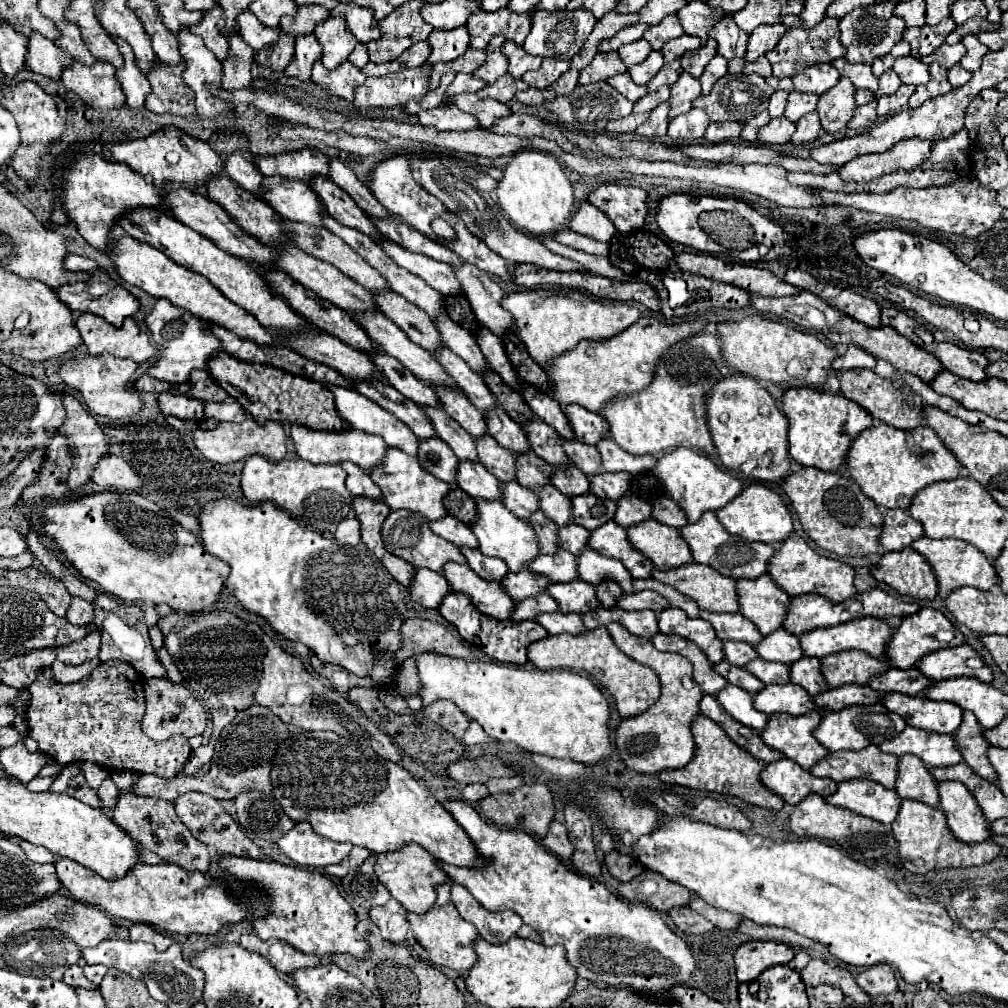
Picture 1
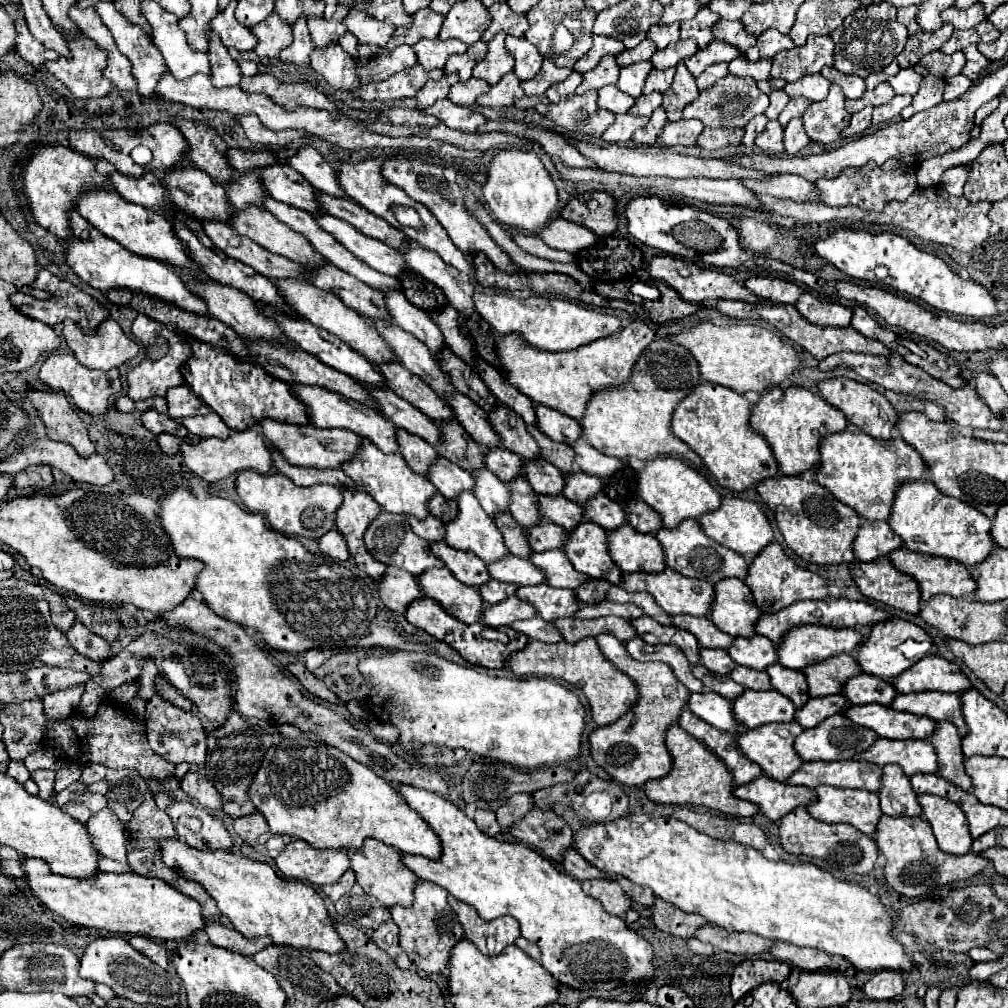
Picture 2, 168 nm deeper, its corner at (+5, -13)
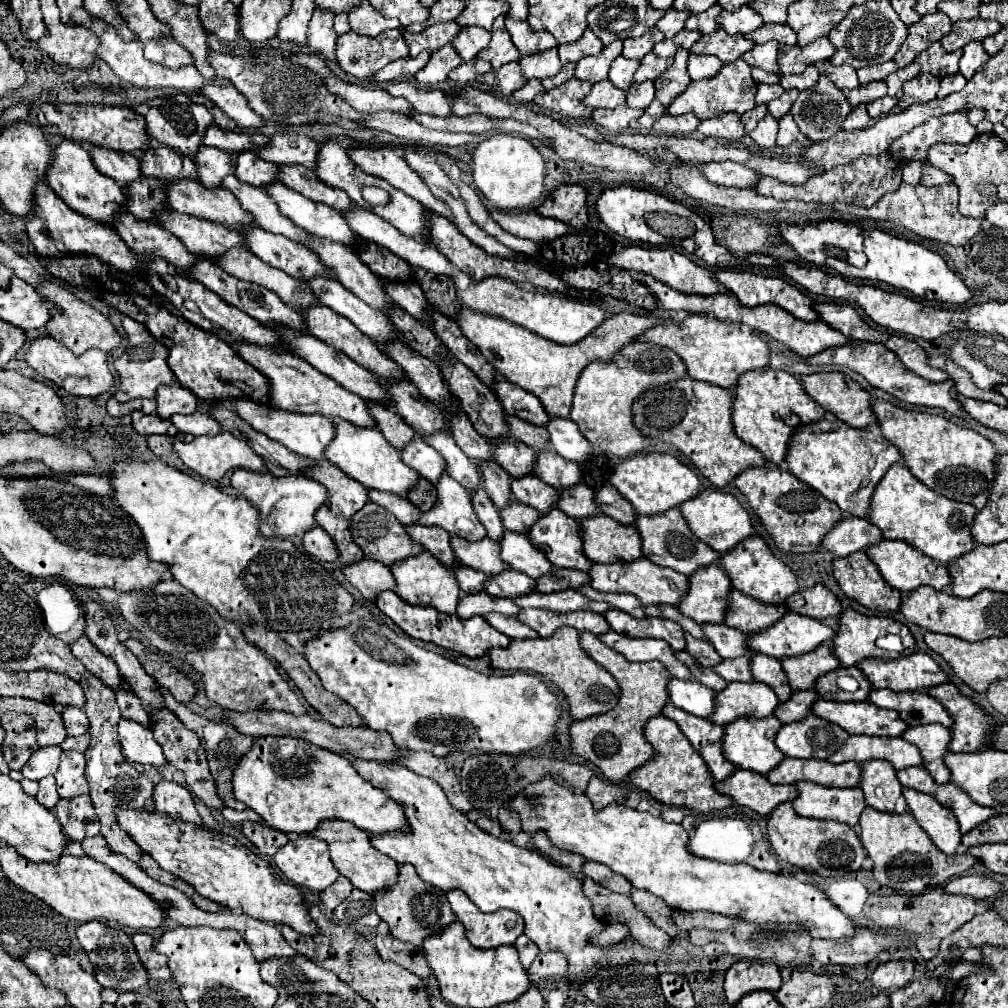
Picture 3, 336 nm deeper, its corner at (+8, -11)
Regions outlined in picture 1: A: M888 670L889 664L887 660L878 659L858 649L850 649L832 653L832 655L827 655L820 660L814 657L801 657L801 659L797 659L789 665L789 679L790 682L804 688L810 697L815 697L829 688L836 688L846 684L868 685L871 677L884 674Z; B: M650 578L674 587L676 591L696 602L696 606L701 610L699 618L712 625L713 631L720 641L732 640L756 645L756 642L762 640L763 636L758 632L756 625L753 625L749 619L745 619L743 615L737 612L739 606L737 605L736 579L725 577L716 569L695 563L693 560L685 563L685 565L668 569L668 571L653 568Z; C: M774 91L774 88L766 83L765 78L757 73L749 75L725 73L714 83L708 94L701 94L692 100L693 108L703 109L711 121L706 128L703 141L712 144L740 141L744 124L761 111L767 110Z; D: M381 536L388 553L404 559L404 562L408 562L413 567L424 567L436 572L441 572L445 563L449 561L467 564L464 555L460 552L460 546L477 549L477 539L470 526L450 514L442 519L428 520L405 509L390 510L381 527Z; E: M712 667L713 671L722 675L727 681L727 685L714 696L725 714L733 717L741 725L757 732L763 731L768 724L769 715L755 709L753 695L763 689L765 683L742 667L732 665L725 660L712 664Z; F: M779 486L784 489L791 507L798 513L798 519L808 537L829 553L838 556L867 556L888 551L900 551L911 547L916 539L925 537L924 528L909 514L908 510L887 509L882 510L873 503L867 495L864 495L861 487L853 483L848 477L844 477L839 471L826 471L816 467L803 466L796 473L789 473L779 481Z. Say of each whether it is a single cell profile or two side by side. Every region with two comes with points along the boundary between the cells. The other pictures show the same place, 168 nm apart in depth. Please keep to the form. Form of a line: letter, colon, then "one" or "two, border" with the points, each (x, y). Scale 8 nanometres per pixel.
A: two, border (820, 660), (819, 671), (828, 688)
B: two, border (701, 610), (719, 612), (736, 612)
C: two, border (711, 122), (731, 120), (739, 121), (743, 124)
D: two, border (429, 520), (427, 524), (433, 532), (440, 537), (450, 540), (459, 548)
E: two, border (727, 683), (729, 682), (732, 685), (744, 688), (752, 695)
F: two, border (883, 511), (883, 520), (880, 523), (880, 531), (877, 535), (878, 545), (881, 550)

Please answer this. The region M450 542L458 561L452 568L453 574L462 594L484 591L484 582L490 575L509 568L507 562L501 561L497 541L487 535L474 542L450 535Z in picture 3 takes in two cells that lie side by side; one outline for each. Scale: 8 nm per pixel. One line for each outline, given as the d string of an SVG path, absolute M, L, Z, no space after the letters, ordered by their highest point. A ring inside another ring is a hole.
M450 535L451 548L457 561L463 566L493 575L507 570L507 562L501 561L500 548L497 541L489 536L470 542L461 536Z
M459 562L452 569L457 586L460 588L462 594L484 591L484 582L490 579L490 575L468 566L463 566Z

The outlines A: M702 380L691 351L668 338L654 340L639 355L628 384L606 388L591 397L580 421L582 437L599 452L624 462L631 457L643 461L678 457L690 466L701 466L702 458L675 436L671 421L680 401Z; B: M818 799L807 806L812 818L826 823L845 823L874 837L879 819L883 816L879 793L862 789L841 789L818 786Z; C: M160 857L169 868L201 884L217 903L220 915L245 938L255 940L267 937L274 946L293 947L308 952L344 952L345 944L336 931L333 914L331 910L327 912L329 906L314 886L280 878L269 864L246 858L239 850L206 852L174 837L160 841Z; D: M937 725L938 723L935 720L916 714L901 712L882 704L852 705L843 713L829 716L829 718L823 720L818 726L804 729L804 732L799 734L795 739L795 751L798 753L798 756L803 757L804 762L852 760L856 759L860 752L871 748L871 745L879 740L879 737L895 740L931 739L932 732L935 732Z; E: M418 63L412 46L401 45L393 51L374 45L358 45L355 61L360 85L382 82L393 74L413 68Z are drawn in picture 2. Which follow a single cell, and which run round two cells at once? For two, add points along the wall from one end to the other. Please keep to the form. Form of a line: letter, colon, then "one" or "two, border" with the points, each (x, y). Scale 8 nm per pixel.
A: one
B: one
C: one
D: two, border (842, 713), (856, 723), (869, 727), (879, 736)
E: one

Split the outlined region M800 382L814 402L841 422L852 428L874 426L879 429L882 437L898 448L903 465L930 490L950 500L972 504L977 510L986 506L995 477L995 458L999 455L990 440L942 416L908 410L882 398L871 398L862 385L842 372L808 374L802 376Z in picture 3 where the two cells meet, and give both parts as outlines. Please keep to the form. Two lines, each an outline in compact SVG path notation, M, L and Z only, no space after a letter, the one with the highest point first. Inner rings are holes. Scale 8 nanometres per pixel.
M822 372L820 374L808 374L800 378L804 391L824 411L831 412L841 422L846 422L852 428L867 428L876 426L876 417L872 413L871 396L863 386L846 376L842 372Z
M872 398L871 407L872 413L876 417L877 425L875 427L881 431L883 438L886 438L888 442L898 448L902 455L903 465L922 484L925 484L933 492L950 498L950 500L972 504L977 510L986 506L986 501L988 501L992 489L992 481L994 481L995 477L995 458L999 455L990 440L987 440L975 430L955 424L942 416L928 414L928 412L924 411L908 410L882 398Z

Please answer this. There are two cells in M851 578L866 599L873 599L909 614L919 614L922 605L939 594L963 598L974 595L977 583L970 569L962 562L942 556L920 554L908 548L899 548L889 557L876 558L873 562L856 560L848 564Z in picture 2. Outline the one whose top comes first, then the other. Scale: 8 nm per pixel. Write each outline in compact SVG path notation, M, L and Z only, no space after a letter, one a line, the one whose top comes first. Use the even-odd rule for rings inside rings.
M905 547L891 552L889 558L899 572L914 576L914 580L918 582L921 590L923 604L939 594L946 594L953 596L953 598L963 598L972 596L977 591L976 580L974 580L974 577L971 577L970 569L962 562L951 558L942 558L942 556L920 554Z
M889 557L873 562L856 560L848 564L851 578L866 599L873 599L909 614L919 614L923 605L919 584L914 576L899 572Z

